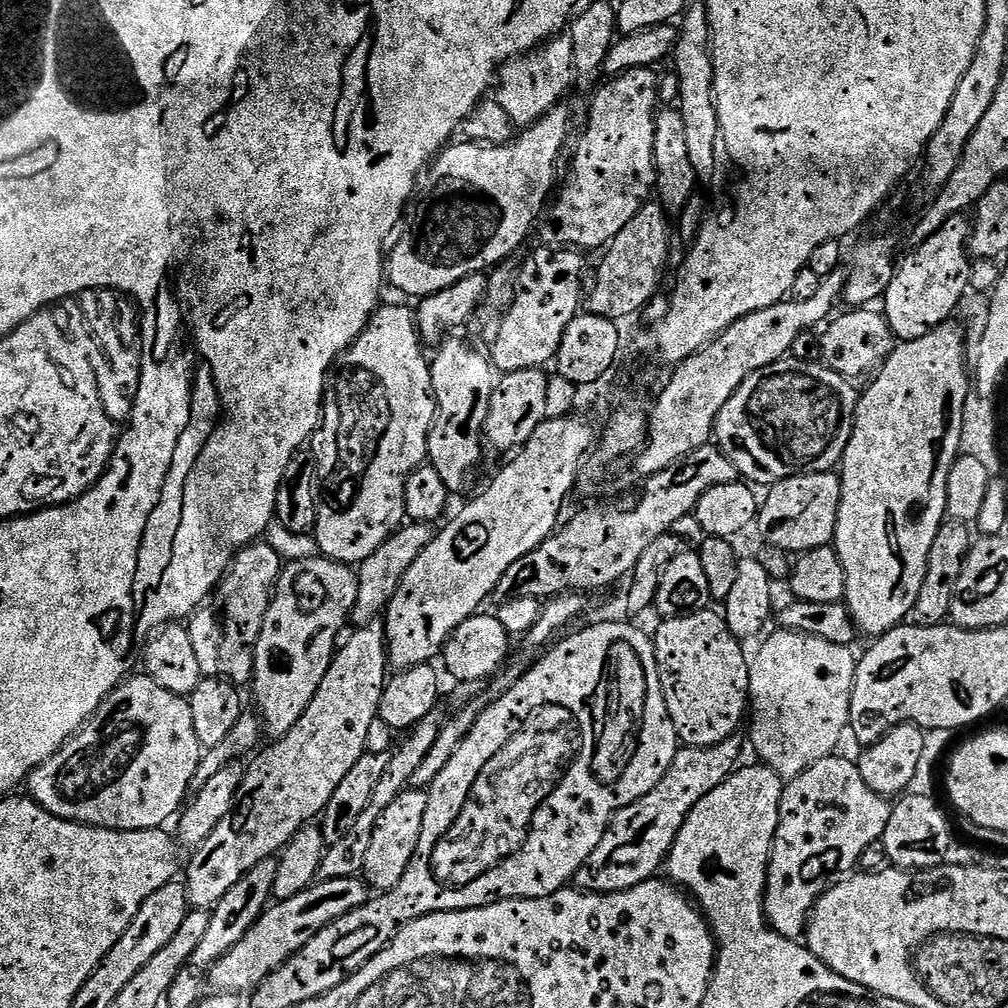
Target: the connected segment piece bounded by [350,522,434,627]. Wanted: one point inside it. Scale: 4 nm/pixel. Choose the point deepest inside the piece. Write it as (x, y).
(380, 575)

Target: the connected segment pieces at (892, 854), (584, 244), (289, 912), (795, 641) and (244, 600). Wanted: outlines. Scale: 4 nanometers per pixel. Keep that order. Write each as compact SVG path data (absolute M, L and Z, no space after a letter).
M904 794L895 801L892 817L886 826L882 837L884 852L889 856L891 863L898 868L909 870L923 870L925 868L939 868L941 864L949 859L948 851L952 848L952 824L948 816L928 796L912 796Z
M630 68L619 76L609 79L608 85L597 94L588 112L588 125L576 144L568 177L559 185L560 197L547 209L548 229L545 241L573 250L589 250L612 243L622 226L638 214L644 204L649 203L656 186L656 163L654 162L654 126L656 125L656 76L652 68Z
M360 876L320 880L312 887L294 894L294 898L273 903L250 926L246 938L238 942L210 970L210 984L217 993L248 994L257 988L267 976L278 971L310 938L314 938L328 924L342 918L347 912L361 908L370 899L370 888Z
M776 630L776 633L765 642L757 654L756 660L751 661L750 671L750 724L752 720L752 744L756 747L756 752L761 761L767 764L769 768L773 768L779 776L783 776L785 781L792 780L795 776L801 776L810 766L814 766L818 762L822 762L827 756L833 755L837 751L836 748L840 744L840 739L844 736L844 731L849 731L850 721L852 718L852 687L856 681L856 665L858 663L857 653L852 653L853 649L846 644L835 644L821 636L812 636L809 632L786 632Z
M253 542L236 554L219 588L187 625L198 666L202 666L202 677L217 676L237 686L244 686L247 680L249 683L253 679L256 643L281 571L280 556L267 542Z

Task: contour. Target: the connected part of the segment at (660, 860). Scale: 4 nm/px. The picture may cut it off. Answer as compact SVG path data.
M739 739L724 740L709 748L681 747L670 770L638 802L616 813L608 826L608 833L598 842L594 854L576 871L574 884L585 892L621 892L653 879L665 867L668 854L682 830L690 810L710 790L737 771L740 760Z

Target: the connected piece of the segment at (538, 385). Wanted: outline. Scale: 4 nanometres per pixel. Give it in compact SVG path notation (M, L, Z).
M527 368L517 372L505 372L500 377L498 386L494 390L494 398L490 402L488 422L484 427L486 440L500 452L515 453L523 448L524 443L542 426L544 420L549 419L546 410L548 385L550 376L544 368Z

